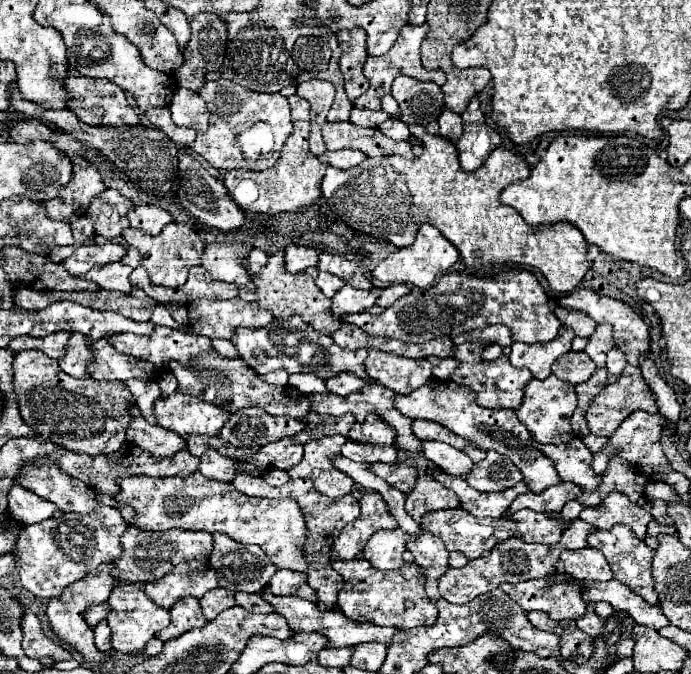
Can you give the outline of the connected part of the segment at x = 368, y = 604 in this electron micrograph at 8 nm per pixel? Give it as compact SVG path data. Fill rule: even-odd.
M331 560L331 566L341 574L343 588L339 592L339 610L351 620L373 620L379 626L393 626L401 630L417 626L433 626L437 608L425 594L425 576L415 562L405 562L397 570L375 570L367 560Z

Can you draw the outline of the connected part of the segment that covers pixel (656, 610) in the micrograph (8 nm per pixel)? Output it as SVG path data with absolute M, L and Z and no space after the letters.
M553 572L549 574L549 578L553 578L555 582L575 582L581 588L583 600L587 604L605 600L613 606L615 612L625 612L627 616L631 616L637 624L649 626L649 628L663 628L669 624L667 616L663 614L663 610L659 606L651 606L647 604L639 594L631 592L627 586L623 586L619 580L609 580L609 582L589 582L583 584L579 580L575 580L571 574L565 572Z

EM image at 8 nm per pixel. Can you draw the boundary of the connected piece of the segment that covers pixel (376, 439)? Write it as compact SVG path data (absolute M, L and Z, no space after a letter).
M369 414L363 424L355 424L349 432L349 438L355 442L365 444L393 444L395 442L395 430L381 420L381 416Z

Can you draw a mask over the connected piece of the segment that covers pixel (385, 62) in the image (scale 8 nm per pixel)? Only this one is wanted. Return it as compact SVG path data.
M405 24L405 28L401 28L395 44L391 46L391 50L383 56L369 56L365 66L363 66L363 74L365 78L369 80L369 90L362 94L357 100L355 100L355 106L357 108L367 108L367 110L381 110L381 96L387 94L391 90L391 84L395 80L397 74L405 74L405 76L411 76L415 80L423 80L423 82L437 82L439 86L445 84L445 74L441 70L425 70L419 62L419 46L421 46L421 34L427 34L429 26L427 24L421 24L421 26L411 26L411 24Z

